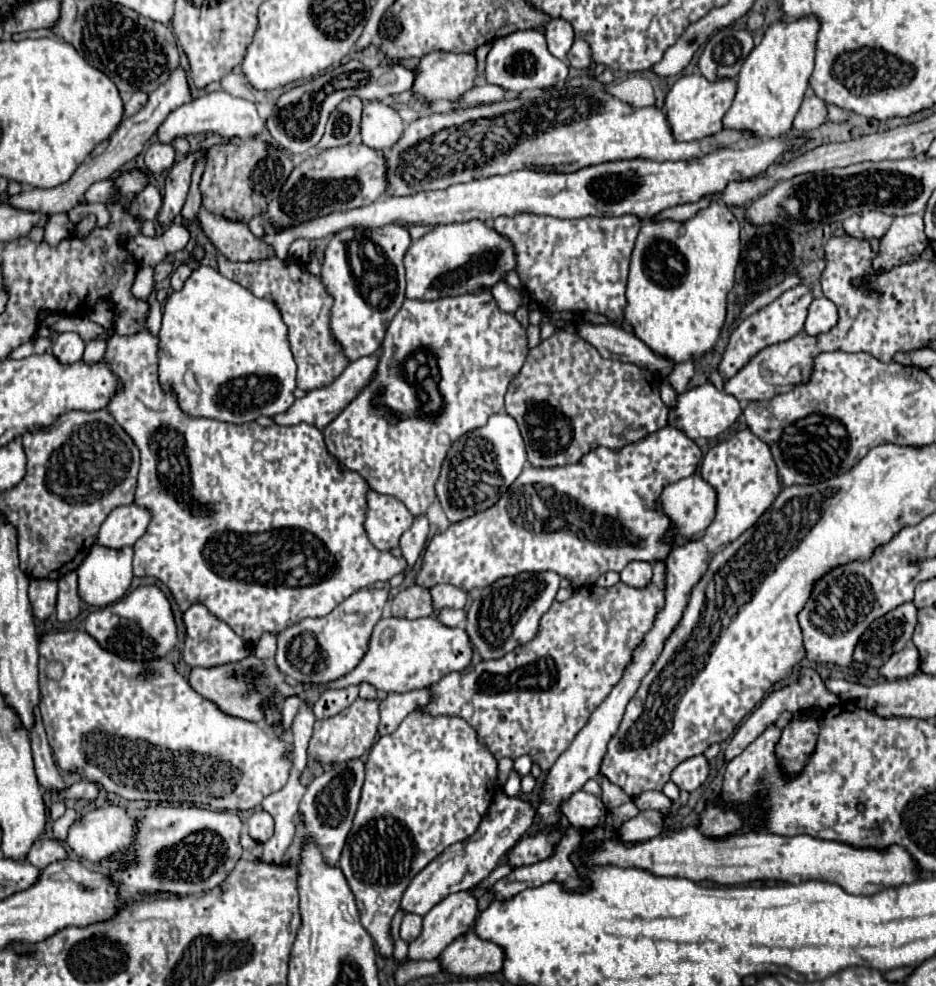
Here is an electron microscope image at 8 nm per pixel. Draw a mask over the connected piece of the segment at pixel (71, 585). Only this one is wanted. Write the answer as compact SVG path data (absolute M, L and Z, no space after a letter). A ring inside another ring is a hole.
M68 572L58 580L58 602L56 602L56 618L60 622L70 622L80 612L80 596L78 596L78 576L76 572Z

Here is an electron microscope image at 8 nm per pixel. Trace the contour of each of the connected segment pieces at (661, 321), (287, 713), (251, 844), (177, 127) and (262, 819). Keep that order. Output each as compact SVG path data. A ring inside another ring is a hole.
M712 202L686 224L642 222L628 276L624 320L654 354L680 364L710 352L726 320L726 298L740 258L740 226L730 208Z
M288 696L282 704L282 720L286 720L286 728L290 726L290 722L294 720L296 712L300 708L300 698L298 696Z
M248 834L240 837L240 844L243 848L242 858L248 861L256 861L259 860L260 856L258 856L258 846L257 842L255 842Z
M210 92L172 110L168 118L158 126L156 138L162 144L172 144L176 138L186 138L190 134L222 134L228 138L252 138L264 130L264 120L258 116L254 102L234 98L226 92Z
M256 810L254 814L250 814L250 818L248 818L248 832L250 832L250 836L254 840L266 842L272 836L272 832L274 832L272 816L268 812L264 812L264 810Z

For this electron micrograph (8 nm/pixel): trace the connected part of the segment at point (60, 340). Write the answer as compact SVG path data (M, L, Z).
M62 332L54 340L50 352L54 358L58 358L62 364L74 364L82 360L84 354L84 340L76 332Z

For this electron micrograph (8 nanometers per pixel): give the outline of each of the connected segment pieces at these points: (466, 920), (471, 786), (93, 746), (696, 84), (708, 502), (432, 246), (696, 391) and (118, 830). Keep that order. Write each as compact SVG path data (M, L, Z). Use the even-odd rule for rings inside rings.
M472 890L448 894L442 902L438 902L424 916L422 934L414 942L410 942L408 958L410 960L434 960L436 956L440 956L440 952L442 952L442 948L446 948L446 944L450 944L454 938L464 934L470 928L470 924L474 924L474 916L478 916L478 902L476 902Z
M420 710L404 718L390 736L380 736L366 758L366 780L362 798L354 816L354 826L346 838L340 856L340 868L354 892L362 926L378 944L382 956L392 956L394 942L390 922L400 908L400 898L410 880L430 864L444 848L470 838L494 796L494 778L498 772L496 758L478 742L474 728L456 716L426 716Z
M54 632L46 634L40 642L40 712L42 712L42 722L48 732L48 742L54 750L56 762L62 770L66 772L78 772L90 782L102 786L106 792L114 792L126 800L152 800L152 802L170 802L170 804L180 804L180 802L190 802L194 806L206 806L210 810L252 810L256 808L268 794L280 790L286 780L288 772L292 768L292 756L290 756L290 744L282 744L278 736L274 736L270 730L266 732L260 724L234 718L230 714L224 714L214 702L206 700L200 696L184 676L176 672L176 668L162 660L150 660L150 662L134 662L134 660L122 660L104 648L98 648L98 642L92 636L86 636L86 632ZM50 660L62 662L62 676L58 680L48 678L46 666Z
M702 74L682 76L674 82L666 96L666 114L672 126L674 138L678 142L692 142L700 140L702 136L710 136L722 130L722 118L730 108L736 94L736 80L734 78L718 78L714 82L706 80Z
M688 476L662 492L662 510L672 520L668 540L674 536L702 534L716 514L716 490L700 476Z
M468 220L460 224L436 226L422 238L414 240L404 256L406 266L406 298L438 300L444 296L478 294L504 280L508 272L516 270L514 244L498 234L482 220Z
M702 384L684 390L682 394L676 394L676 406L668 412L668 424L682 430L688 438L716 438L720 432L724 432L732 422L738 420L742 414L742 408L738 400L724 390L718 390L714 384Z
M108 806L108 808L96 808L92 812L86 812L82 818L78 818L70 826L66 842L78 856L96 864L102 858L106 858L114 852L122 852L122 850L130 850L128 858L134 858L132 836L134 836L134 818L120 806Z

